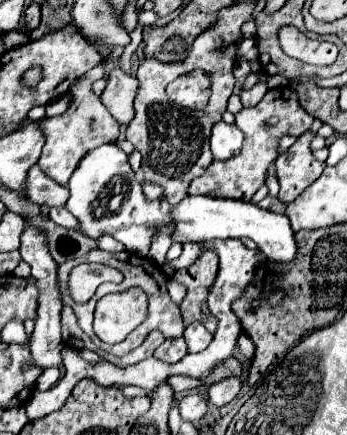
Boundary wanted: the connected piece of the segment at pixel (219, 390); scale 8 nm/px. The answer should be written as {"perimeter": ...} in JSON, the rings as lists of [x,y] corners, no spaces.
{"perimeter":[[[238,378],[222,380],[222,382],[208,388],[208,400],[214,406],[226,406],[230,400],[234,400],[238,396],[240,388],[242,388],[242,382]]]}

